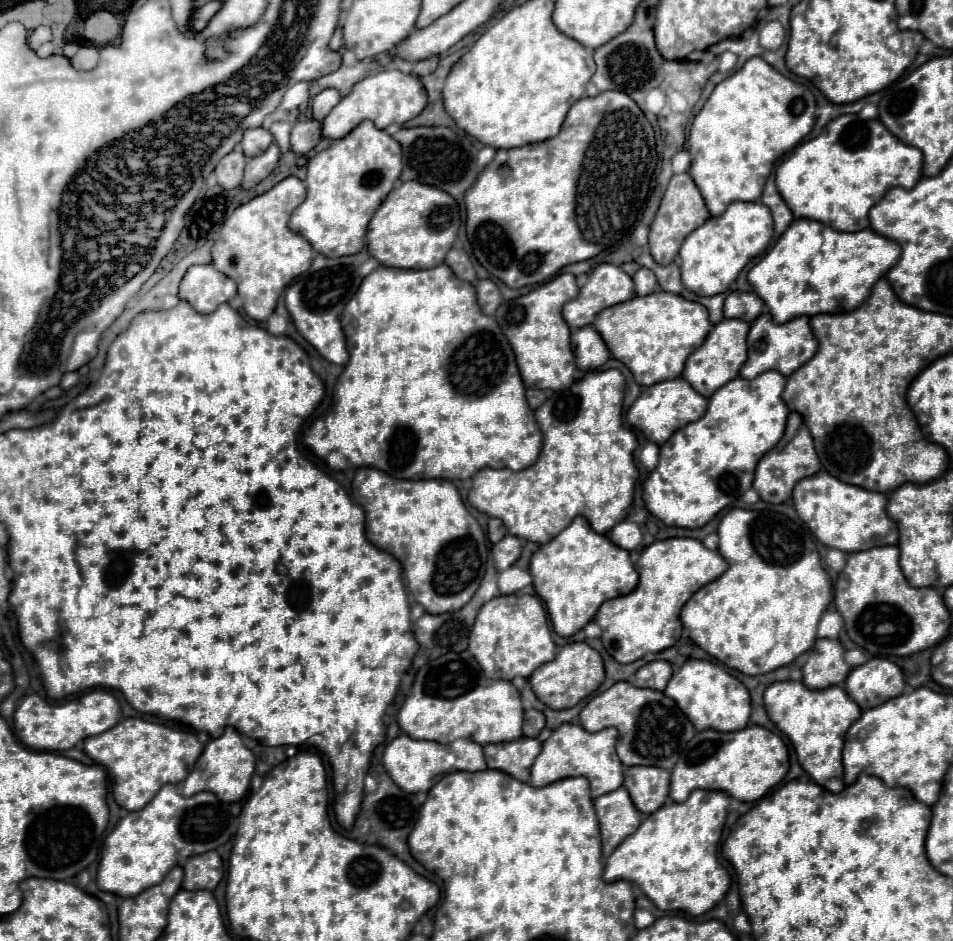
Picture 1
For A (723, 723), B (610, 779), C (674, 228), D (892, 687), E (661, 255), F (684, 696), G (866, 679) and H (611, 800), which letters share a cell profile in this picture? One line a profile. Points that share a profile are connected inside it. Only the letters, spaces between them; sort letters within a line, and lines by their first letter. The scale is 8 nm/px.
A F
B
C E
D G
H

